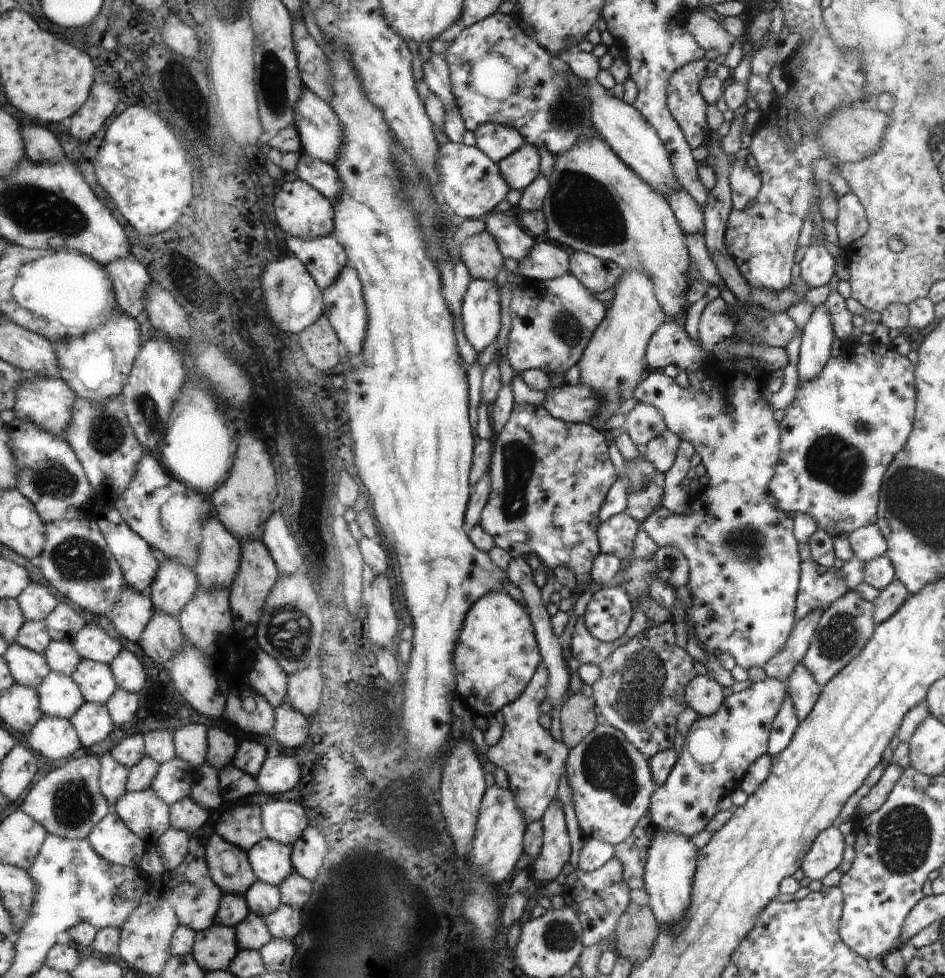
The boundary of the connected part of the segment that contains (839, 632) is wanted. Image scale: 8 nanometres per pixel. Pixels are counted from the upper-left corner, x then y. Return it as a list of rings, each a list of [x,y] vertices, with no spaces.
[[[856,589],[846,592],[842,598],[832,602],[820,616],[816,633],[810,642],[806,656],[800,662],[820,687],[832,681],[846,664],[849,664],[870,640],[874,633],[874,606],[858,596]]]

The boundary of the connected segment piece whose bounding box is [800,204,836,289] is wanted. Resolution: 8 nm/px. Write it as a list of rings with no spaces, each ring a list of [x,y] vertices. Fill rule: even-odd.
[[[813,204],[812,222],[815,233],[811,244],[806,248],[804,258],[800,262],[800,275],[810,288],[824,287],[830,283],[835,274],[835,259],[825,245],[825,233],[820,213],[820,206]]]

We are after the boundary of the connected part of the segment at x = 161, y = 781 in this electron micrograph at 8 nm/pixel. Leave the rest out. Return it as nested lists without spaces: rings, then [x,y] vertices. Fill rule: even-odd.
[[[177,757],[168,763],[160,764],[159,773],[151,785],[152,792],[170,806],[180,798],[189,796],[193,784],[193,768],[188,762]]]

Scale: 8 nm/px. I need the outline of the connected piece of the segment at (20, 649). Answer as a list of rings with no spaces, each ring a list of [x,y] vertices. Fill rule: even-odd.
[[[19,643],[11,644],[4,658],[11,666],[17,682],[38,690],[43,687],[44,680],[52,672],[44,654],[25,648]]]

